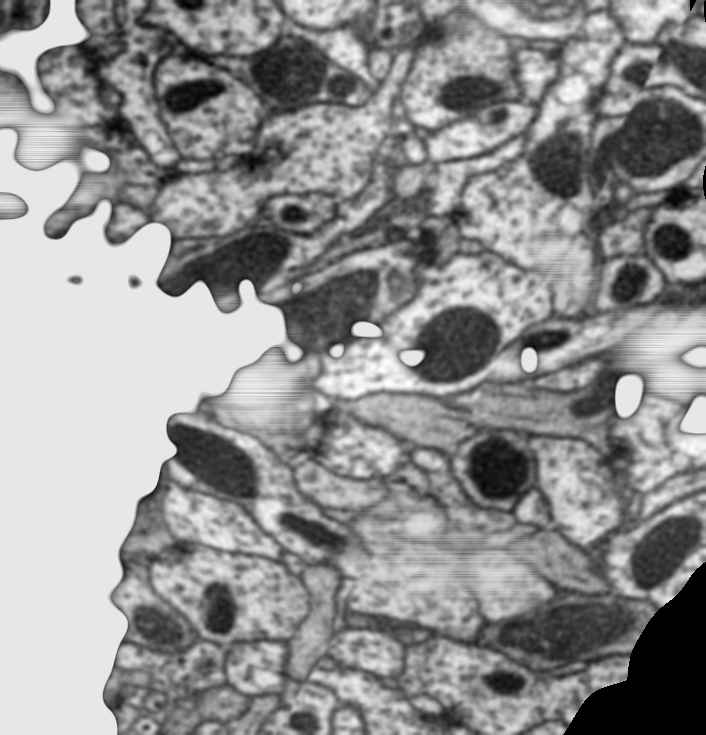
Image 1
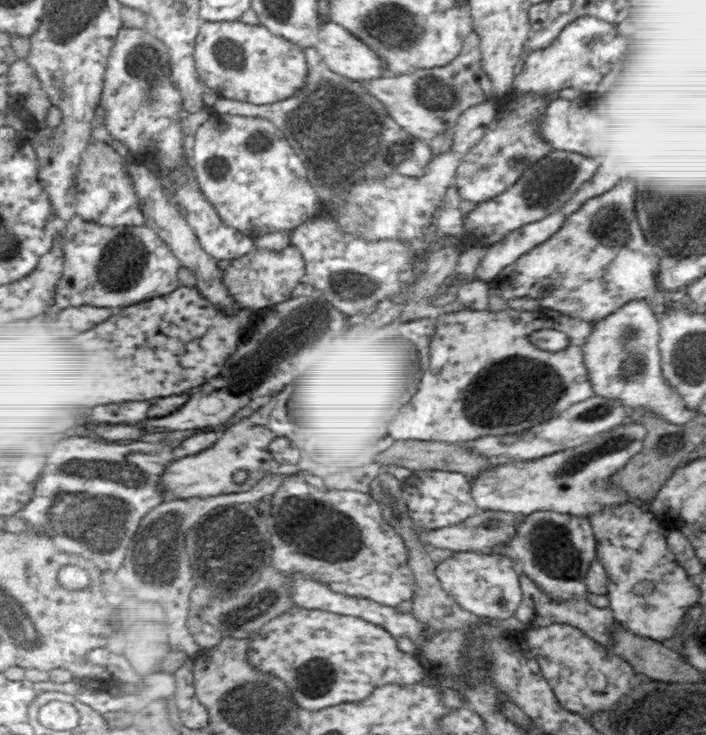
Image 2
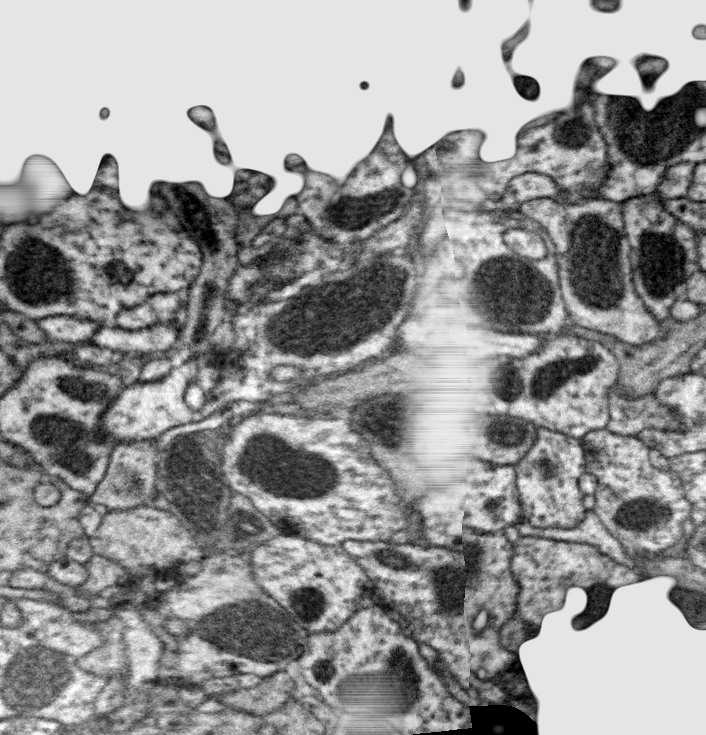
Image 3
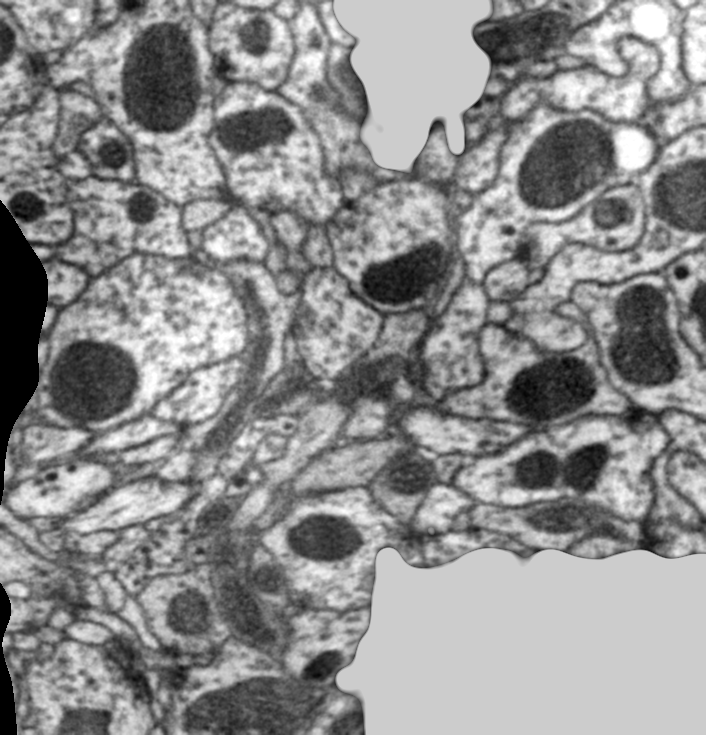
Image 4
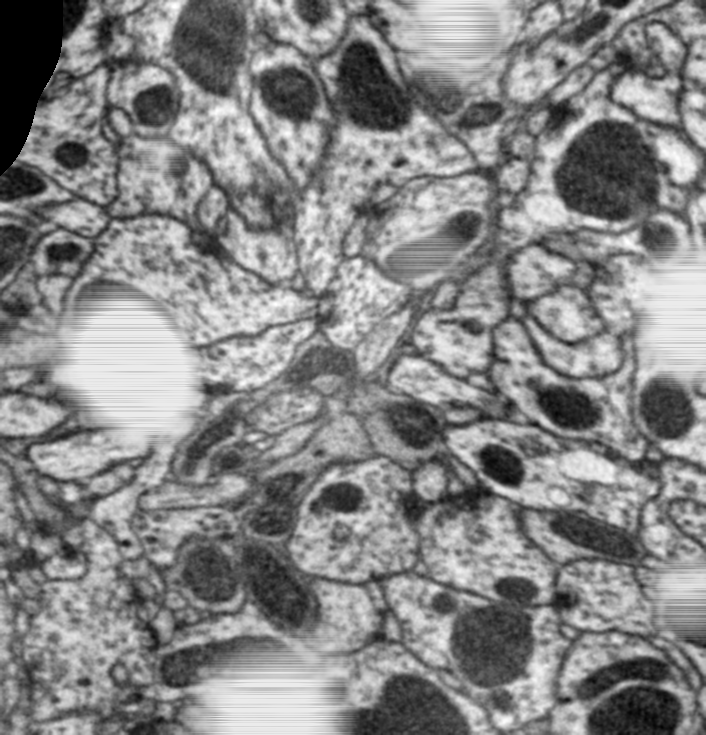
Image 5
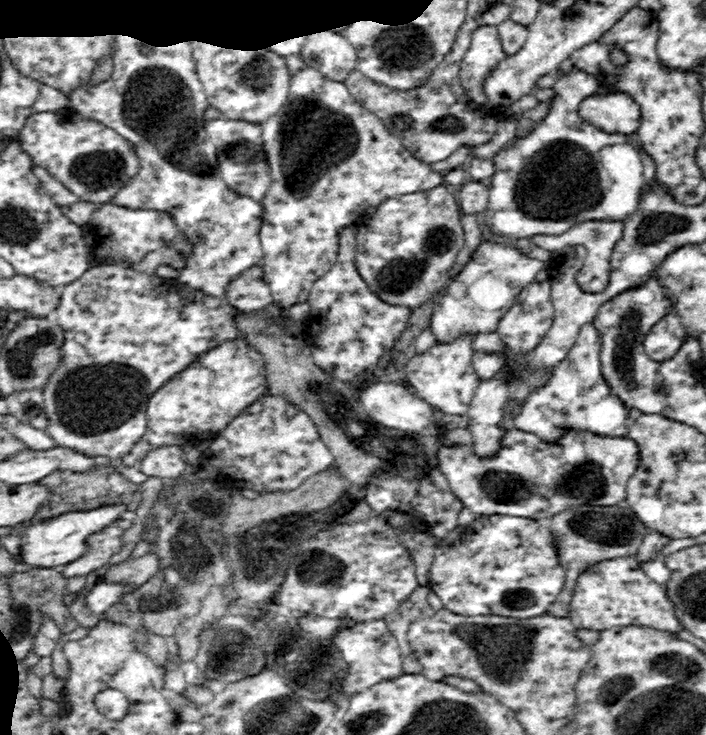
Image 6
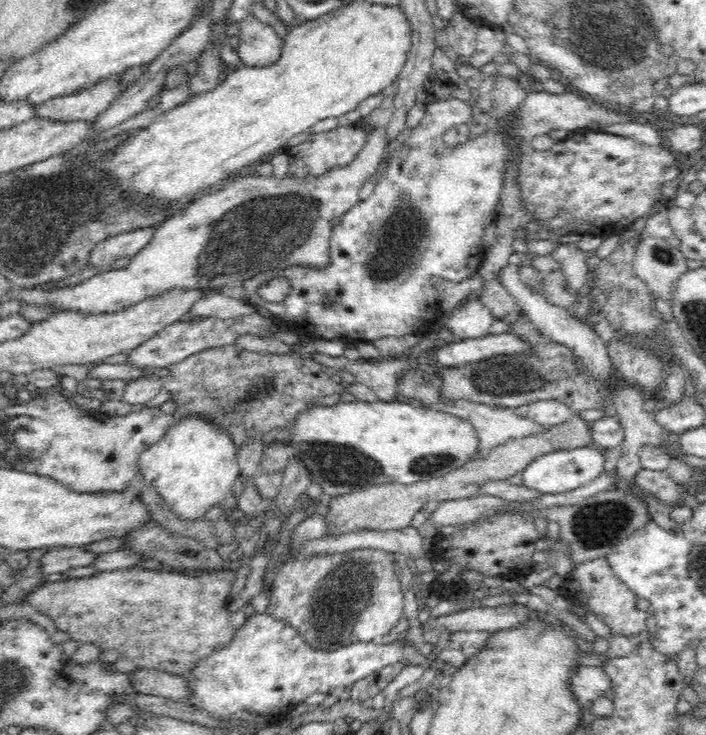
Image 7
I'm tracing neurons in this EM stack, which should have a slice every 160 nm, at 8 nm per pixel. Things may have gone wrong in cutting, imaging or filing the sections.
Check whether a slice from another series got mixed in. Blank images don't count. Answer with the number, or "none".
7

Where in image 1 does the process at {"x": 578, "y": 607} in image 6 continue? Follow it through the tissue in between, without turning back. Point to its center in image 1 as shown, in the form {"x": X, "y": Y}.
{"x": 495, "y": 466}

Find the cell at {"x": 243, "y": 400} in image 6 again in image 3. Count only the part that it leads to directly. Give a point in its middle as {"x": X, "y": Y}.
{"x": 163, "y": 308}

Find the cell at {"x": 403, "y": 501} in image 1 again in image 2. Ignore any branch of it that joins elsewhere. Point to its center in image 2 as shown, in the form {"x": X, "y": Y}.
{"x": 538, "y": 608}

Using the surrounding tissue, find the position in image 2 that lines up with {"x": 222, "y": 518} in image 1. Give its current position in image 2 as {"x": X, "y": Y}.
{"x": 321, "y": 581}

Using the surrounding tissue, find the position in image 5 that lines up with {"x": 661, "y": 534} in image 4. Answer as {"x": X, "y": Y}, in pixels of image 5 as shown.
{"x": 657, "y": 556}

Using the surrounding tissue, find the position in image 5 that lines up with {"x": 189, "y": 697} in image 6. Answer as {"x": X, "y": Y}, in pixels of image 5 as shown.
{"x": 174, "y": 628}

